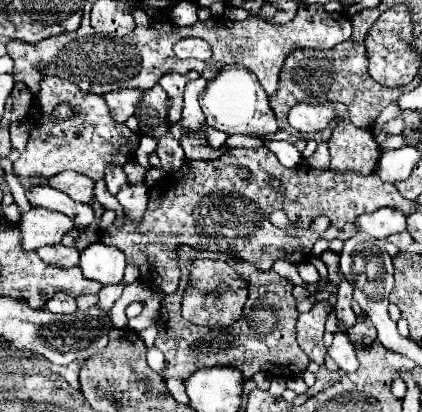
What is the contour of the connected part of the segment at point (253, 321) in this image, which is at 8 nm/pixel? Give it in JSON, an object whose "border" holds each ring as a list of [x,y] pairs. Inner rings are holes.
{"border":[[[184,245],[179,249],[178,255],[181,272],[179,286],[182,286],[182,289],[177,288],[180,291],[176,290],[169,294],[169,300],[162,302],[160,318],[156,322],[158,336],[154,340],[154,346],[162,350],[166,358],[166,370],[162,374],[164,380],[176,376],[184,382],[188,376],[192,376],[196,370],[204,366],[236,366],[242,370],[246,380],[250,380],[252,374],[260,370],[268,372],[270,376],[282,376],[282,378],[292,378],[306,370],[308,356],[302,352],[302,348],[296,342],[298,312],[296,312],[296,300],[290,294],[292,290],[290,282],[286,282],[274,270],[260,272],[252,264],[242,262],[242,260],[232,260],[230,256],[220,252],[196,251]],[[196,259],[224,260],[236,270],[238,276],[248,280],[250,294],[248,294],[242,320],[238,320],[236,324],[224,330],[210,330],[206,326],[190,324],[180,316],[180,303],[189,284],[192,260]],[[175,293],[181,293],[181,295],[178,300],[171,300],[171,296]]]}

